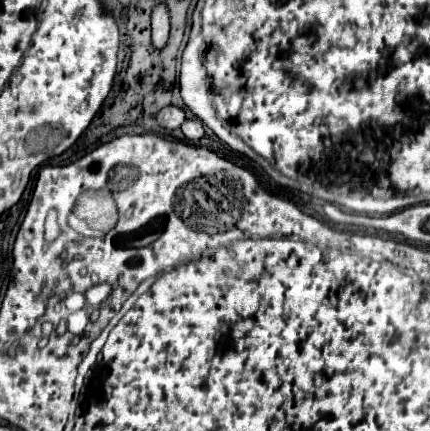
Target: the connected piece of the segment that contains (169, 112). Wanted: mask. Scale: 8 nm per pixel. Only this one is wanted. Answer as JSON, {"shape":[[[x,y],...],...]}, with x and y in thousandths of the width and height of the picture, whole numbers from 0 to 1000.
{"shape":[[[395,244],[395,248],[381,248],[367,267],[363,267],[363,281],[367,281],[367,290],[377,295],[377,299],[391,299],[391,304],[405,304],[405,299],[414,299],[423,285],[428,285],[428,253],[419,253],[419,248],[405,248],[405,244]]]}

